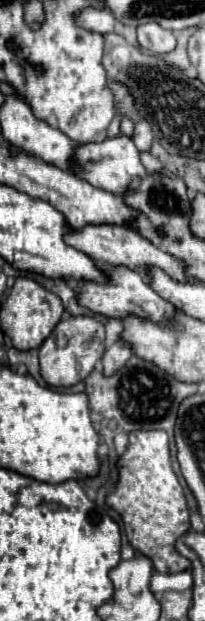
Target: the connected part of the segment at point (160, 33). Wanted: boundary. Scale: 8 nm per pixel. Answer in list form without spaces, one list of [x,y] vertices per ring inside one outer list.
[[[149,22],[145,26],[137,26],[137,40],[145,50],[149,50],[153,54],[159,54],[159,56],[175,50],[173,32],[157,26],[155,22]]]

